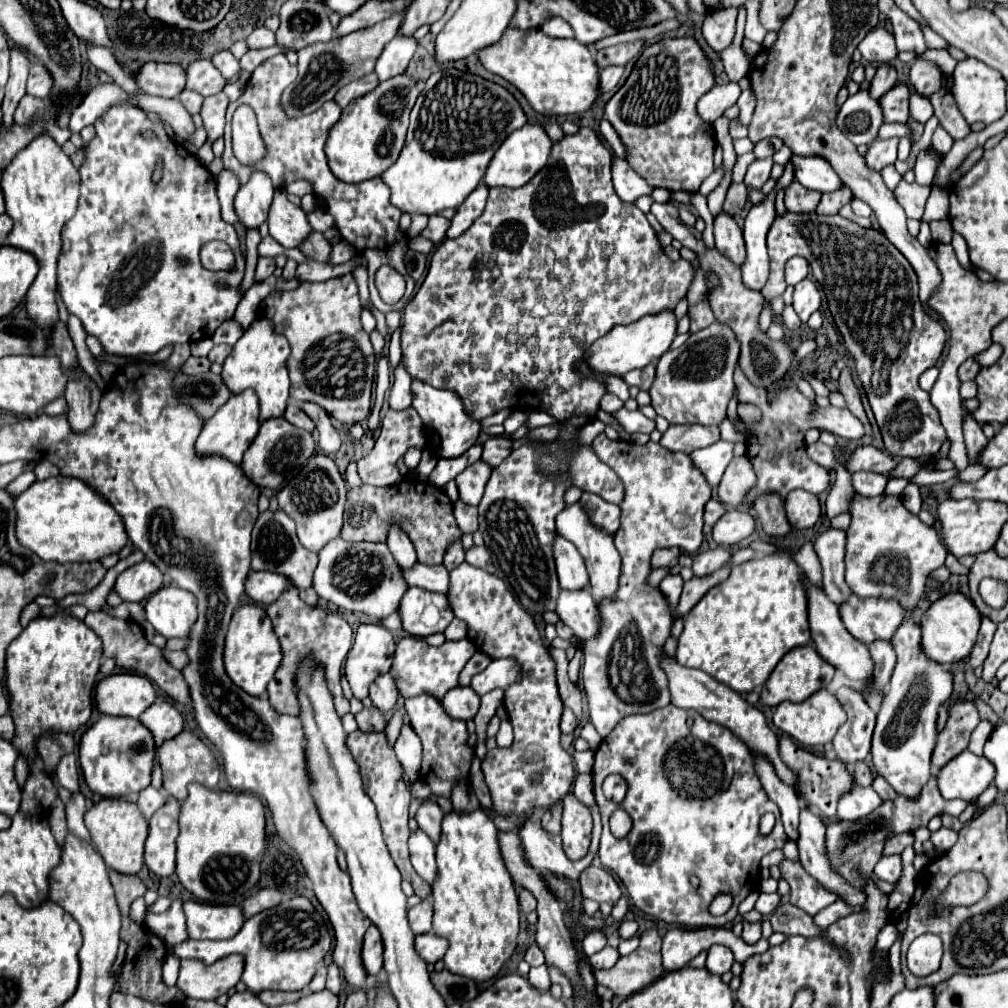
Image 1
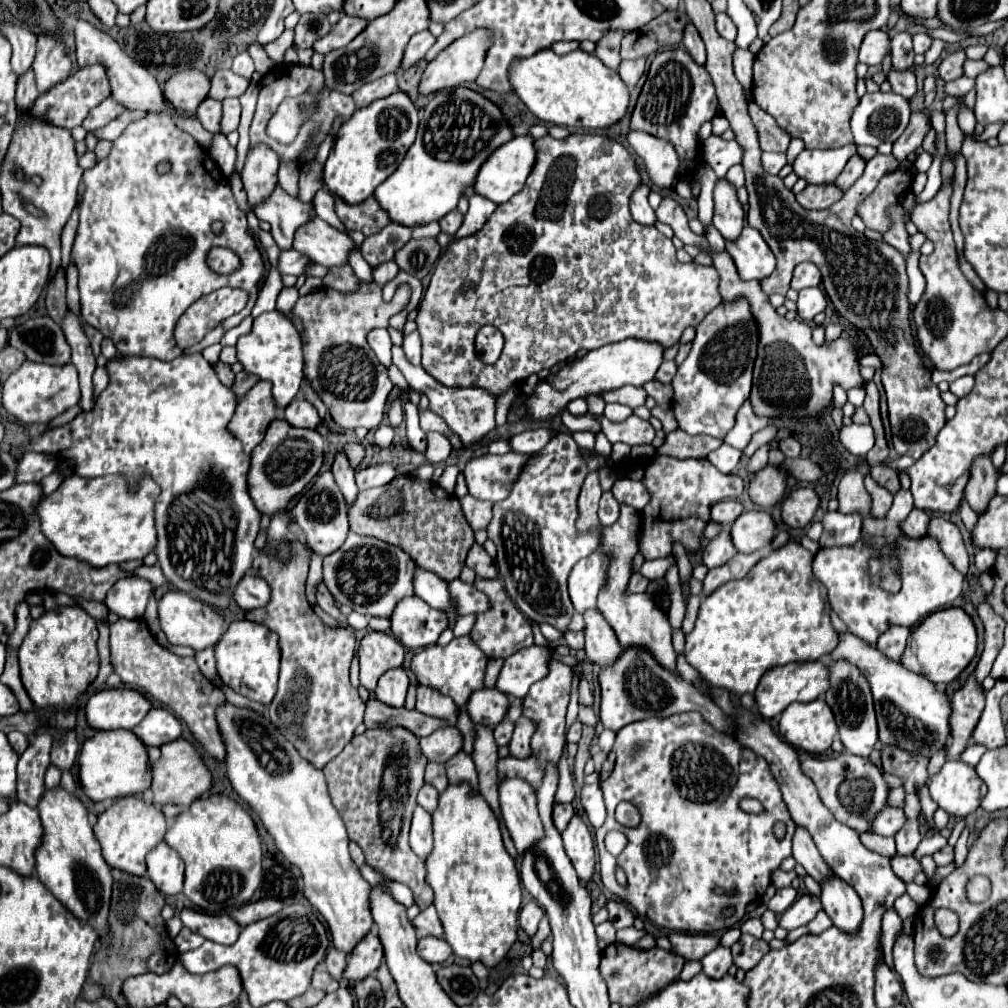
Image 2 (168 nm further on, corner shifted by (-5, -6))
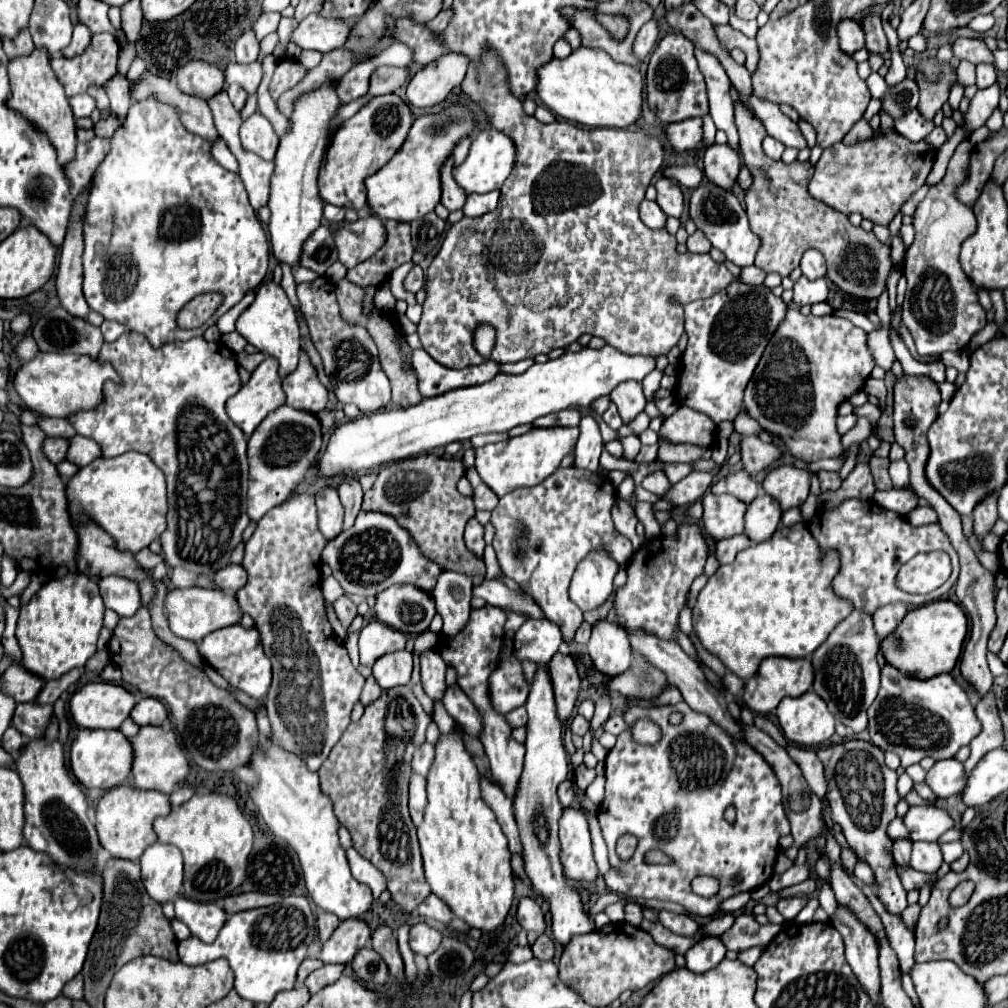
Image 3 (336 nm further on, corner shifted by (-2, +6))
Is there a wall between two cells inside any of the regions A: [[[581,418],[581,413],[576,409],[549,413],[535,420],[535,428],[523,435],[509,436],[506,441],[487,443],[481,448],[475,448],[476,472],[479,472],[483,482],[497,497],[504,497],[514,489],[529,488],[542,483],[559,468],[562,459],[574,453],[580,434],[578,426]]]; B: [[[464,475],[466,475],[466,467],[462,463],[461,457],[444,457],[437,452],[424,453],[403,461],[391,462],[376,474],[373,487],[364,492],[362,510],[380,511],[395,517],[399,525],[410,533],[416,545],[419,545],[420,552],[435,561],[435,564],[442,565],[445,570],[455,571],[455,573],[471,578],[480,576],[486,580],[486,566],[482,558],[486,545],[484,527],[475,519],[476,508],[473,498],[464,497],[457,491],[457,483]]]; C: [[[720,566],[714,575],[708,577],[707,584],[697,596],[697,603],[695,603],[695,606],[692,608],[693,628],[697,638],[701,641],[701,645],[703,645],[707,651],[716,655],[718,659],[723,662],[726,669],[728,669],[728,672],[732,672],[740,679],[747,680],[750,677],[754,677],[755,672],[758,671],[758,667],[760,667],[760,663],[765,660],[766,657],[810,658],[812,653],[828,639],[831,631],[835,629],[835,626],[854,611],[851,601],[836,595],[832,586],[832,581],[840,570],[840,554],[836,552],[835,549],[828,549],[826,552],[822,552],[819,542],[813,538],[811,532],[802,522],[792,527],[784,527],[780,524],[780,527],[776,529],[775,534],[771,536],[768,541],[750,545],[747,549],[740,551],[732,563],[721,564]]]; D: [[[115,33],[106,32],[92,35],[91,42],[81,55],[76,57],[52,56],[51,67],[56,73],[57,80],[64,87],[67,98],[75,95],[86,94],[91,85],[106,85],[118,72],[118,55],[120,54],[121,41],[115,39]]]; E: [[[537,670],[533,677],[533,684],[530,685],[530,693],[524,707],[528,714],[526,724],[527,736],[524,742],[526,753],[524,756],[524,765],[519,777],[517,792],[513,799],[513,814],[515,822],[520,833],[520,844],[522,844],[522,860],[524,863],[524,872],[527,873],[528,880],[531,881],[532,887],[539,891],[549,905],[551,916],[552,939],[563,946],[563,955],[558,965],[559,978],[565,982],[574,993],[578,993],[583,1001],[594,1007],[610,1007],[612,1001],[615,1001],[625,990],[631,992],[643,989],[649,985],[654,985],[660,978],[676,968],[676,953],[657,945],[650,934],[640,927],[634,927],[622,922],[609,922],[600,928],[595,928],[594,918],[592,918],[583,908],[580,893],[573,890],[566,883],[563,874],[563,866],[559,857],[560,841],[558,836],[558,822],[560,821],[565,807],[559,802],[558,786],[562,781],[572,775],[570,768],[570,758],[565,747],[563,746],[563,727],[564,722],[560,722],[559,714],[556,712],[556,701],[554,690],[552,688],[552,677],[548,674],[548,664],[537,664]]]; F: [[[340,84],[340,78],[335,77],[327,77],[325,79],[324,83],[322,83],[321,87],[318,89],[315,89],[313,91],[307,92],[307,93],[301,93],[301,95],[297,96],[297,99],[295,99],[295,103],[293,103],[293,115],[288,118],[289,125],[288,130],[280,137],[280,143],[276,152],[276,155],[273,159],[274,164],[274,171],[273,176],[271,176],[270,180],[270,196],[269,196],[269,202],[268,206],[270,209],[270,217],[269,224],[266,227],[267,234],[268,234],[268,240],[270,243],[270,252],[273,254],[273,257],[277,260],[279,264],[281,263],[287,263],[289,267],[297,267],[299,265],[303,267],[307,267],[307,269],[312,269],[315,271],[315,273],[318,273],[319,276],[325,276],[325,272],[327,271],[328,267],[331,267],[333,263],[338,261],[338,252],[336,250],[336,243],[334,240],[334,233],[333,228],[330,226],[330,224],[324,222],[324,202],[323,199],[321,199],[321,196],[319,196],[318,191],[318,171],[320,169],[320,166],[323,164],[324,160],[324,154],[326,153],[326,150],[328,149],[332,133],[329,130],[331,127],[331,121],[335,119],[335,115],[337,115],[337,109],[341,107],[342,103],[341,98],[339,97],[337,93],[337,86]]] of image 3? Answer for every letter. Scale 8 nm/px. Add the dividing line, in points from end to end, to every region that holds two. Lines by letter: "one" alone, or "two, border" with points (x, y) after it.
A: two, border (577, 426), (537, 426), (535, 428)
B: two, border (474, 516), (464, 526), (463, 540), (464, 544), (476, 556), (481, 558)
C: one
D: one
E: two, border (595, 928), (588, 932), (574, 934), (563, 947)
F: two, border (324, 222), (303, 243), (299, 258), (300, 264)

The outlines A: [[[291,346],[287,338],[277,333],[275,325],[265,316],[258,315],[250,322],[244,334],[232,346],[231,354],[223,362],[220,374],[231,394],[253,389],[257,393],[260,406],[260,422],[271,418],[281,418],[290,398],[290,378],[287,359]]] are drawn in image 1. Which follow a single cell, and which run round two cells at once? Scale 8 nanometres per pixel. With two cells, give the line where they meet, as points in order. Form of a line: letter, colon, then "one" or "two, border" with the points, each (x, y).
A: one

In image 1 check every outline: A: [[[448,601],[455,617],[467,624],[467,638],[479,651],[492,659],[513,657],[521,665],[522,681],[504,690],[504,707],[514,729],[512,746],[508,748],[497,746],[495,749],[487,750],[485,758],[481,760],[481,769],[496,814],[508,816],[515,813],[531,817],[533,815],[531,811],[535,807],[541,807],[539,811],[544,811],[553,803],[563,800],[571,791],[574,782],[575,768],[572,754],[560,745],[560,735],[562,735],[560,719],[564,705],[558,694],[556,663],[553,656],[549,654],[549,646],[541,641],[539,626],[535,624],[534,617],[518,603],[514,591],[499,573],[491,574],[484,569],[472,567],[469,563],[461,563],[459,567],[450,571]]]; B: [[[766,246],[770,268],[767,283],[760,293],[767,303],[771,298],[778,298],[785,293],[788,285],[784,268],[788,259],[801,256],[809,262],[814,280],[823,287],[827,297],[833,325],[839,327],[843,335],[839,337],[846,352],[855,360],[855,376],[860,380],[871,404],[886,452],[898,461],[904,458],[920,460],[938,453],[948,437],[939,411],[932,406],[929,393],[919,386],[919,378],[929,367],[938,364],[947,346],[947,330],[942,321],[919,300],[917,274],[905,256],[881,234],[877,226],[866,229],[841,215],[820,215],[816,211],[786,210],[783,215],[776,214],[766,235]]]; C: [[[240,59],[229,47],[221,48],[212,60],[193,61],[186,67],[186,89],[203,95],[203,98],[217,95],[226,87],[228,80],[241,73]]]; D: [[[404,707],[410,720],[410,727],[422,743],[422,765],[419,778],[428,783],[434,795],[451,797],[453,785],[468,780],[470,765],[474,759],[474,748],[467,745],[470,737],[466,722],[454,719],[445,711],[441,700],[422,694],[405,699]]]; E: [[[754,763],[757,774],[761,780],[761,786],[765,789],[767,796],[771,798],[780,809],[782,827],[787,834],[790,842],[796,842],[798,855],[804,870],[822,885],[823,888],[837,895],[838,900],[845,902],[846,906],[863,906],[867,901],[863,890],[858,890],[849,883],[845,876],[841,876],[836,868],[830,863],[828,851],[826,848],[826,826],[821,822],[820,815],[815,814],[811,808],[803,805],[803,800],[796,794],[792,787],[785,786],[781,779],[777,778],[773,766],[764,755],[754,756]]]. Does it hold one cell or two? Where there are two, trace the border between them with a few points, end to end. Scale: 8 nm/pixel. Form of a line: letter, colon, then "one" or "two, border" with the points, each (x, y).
A: one
B: one
C: two, border (212, 60), (212, 63), (228, 79)
D: one
E: two, border (803, 805), (799, 811), (796, 841)

